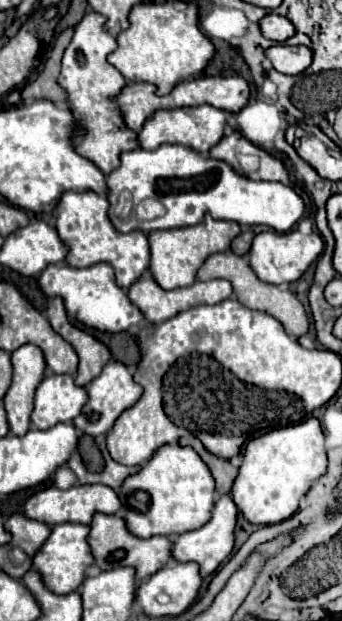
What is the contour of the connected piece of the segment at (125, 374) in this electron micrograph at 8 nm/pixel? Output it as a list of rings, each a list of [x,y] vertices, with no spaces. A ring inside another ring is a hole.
[[[110,360],[104,368],[102,368],[102,374],[98,378],[94,378],[88,386],[86,386],[86,392],[88,392],[88,402],[84,404],[80,416],[74,418],[74,426],[78,430],[82,430],[84,434],[88,436],[102,436],[106,434],[112,424],[116,422],[116,418],[130,406],[136,404],[136,400],[142,396],[142,388],[132,380],[132,374],[128,372],[128,368],[116,360]]]

